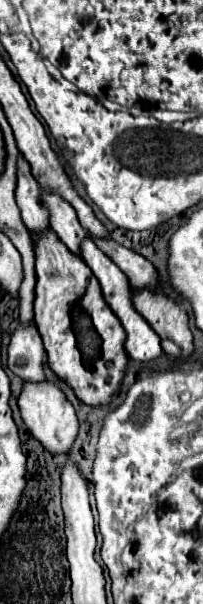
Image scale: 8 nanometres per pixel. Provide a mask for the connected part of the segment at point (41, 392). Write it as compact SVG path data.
M44 381L44 383L24 383L22 395L18 399L18 407L20 407L20 415L22 421L26 423L28 431L42 443L42 447L46 451L50 451L52 455L68 455L76 437L78 437L78 419L76 419L76 411L70 405L70 401L64 397L64 393Z

